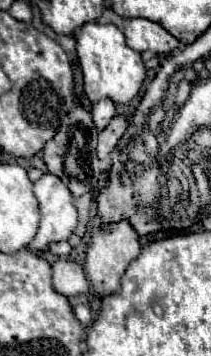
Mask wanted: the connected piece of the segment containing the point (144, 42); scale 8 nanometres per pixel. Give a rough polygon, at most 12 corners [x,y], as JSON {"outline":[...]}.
{"outline":[[127,19],[123,35],[135,51],[169,55],[173,35],[149,19]]}

